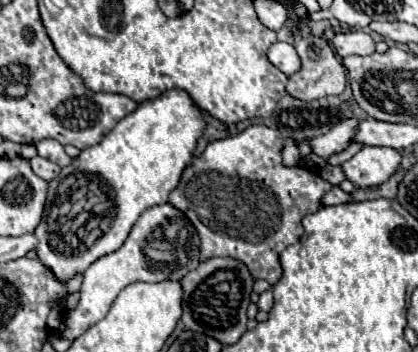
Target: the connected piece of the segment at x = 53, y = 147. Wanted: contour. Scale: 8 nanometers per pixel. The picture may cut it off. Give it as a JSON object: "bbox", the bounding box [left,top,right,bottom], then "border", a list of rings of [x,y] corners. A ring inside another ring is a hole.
{"bbox":[37,140,71,168],"border":[[[41,140],[37,144],[37,152],[39,152],[39,156],[43,156],[43,158],[55,162],[55,164],[59,164],[61,168],[69,166],[69,162],[71,162],[71,158],[65,154],[63,146],[59,142],[55,142],[55,140]]]}

